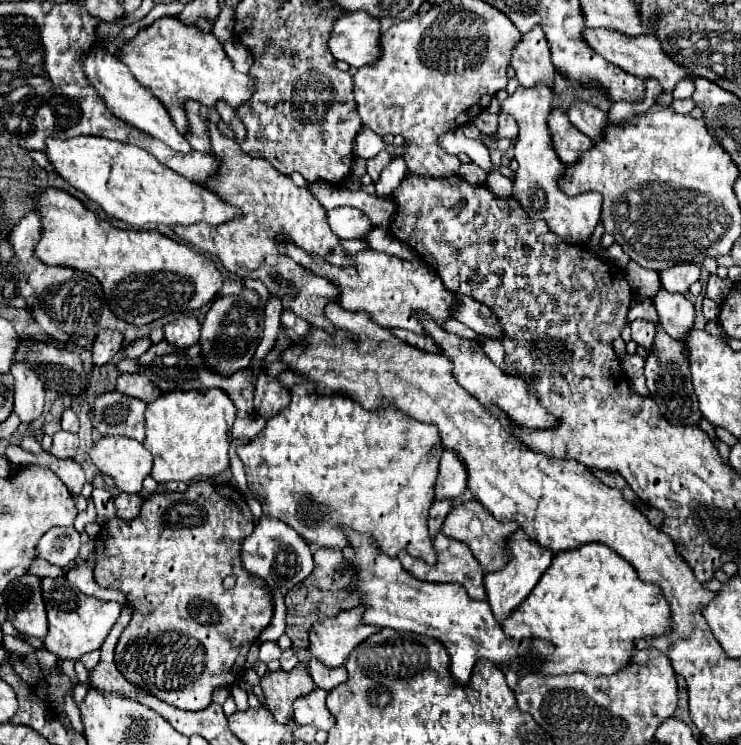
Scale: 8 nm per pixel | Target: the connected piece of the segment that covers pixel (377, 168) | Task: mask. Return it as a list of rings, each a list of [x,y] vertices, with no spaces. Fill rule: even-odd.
[[[380,151],[376,157],[372,157],[372,159],[368,159],[368,175],[374,179],[374,181],[378,181],[378,173],[390,163],[390,153],[388,151]]]

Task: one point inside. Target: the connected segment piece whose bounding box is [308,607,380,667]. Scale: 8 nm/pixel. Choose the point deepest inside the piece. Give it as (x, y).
(331, 641)

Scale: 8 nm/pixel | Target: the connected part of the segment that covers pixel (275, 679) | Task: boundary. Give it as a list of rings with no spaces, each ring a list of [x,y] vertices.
[[[298,663],[290,673],[274,671],[260,679],[264,691],[264,705],[270,709],[278,723],[292,719],[292,703],[300,695],[308,695],[314,689],[314,681],[304,663]]]

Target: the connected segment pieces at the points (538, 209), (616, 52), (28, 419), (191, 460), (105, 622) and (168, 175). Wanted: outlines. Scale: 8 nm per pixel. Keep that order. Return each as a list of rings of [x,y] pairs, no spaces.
[[[534,85],[532,89],[518,87],[512,95],[508,95],[502,101],[500,113],[512,113],[512,117],[518,121],[520,127],[520,133],[514,141],[516,161],[520,167],[516,171],[512,197],[526,209],[530,219],[546,221],[550,231],[562,237],[562,241],[574,245],[586,245],[602,217],[602,195],[590,191],[580,193],[576,197],[564,197],[564,193],[558,189],[558,179],[564,174],[565,167],[552,149],[550,131],[546,125],[552,101],[554,101],[554,89],[550,85]]]
[[[584,29],[582,31],[582,39],[590,45],[590,49],[594,49],[598,55],[602,55],[606,61],[610,61],[612,65],[620,67],[626,73],[634,73],[636,77],[654,77],[660,81],[664,91],[672,91],[674,85],[686,77],[688,73],[676,65],[672,59],[668,59],[660,47],[660,41],[652,35],[642,35],[642,37],[630,37],[624,33],[614,33],[612,29]]]
[[[14,363],[14,413],[22,423],[34,423],[44,409],[44,385],[26,363]]]
[[[180,391],[162,393],[146,407],[146,439],[144,447],[154,457],[152,477],[158,483],[166,481],[194,481],[198,477],[210,479],[228,469],[228,449],[232,443],[232,423],[236,409],[226,391]]]
[[[42,577],[42,597],[48,611],[48,635],[42,639],[46,649],[60,659],[74,659],[78,661],[84,653],[100,649],[106,635],[110,633],[112,625],[120,617],[122,605],[116,601],[100,601],[86,593],[82,593],[76,585],[72,585],[66,577]]]
[[[86,135],[72,139],[50,137],[50,141],[46,141],[46,157],[58,177],[82,191],[108,217],[124,221],[134,229],[154,225],[192,225],[198,221],[220,225],[240,213],[206,187],[178,175],[136,145]]]

